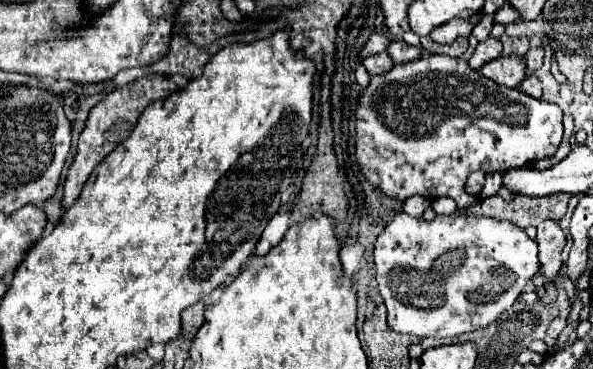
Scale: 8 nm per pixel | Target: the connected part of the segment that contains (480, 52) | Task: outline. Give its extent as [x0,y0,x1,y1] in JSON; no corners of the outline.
[468,36,502,70]

